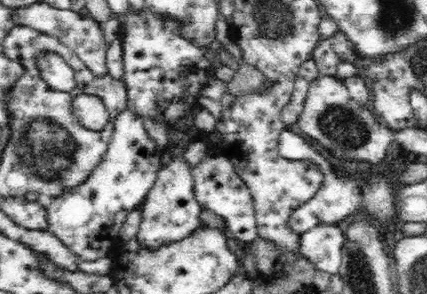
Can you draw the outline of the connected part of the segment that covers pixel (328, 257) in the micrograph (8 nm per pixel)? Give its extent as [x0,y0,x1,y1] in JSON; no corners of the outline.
[299,224,343,274]

